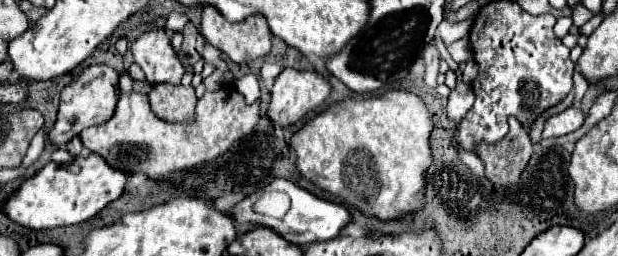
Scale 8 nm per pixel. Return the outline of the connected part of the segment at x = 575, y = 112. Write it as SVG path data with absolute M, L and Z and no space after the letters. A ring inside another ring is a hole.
M566 108L564 112L552 116L542 130L542 138L558 138L558 136L566 136L574 130L578 130L584 124L584 114L580 108Z

